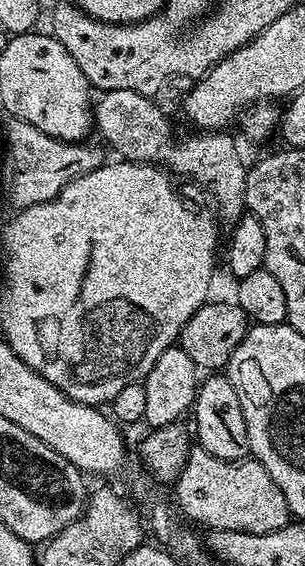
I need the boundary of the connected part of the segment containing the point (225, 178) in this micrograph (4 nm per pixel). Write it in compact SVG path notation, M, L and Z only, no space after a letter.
M112 90L103 93L95 101L92 110L92 120L95 129L108 142L109 146L118 152L121 159L134 163L157 163L175 175L188 176L198 183L209 186L214 191L214 200L218 203L217 215L223 216L227 222L239 220L244 215L246 203L246 162L243 162L240 150L229 133L214 130L211 132L192 132L184 138L176 138L172 126L158 103L151 97L136 93L134 90Z

